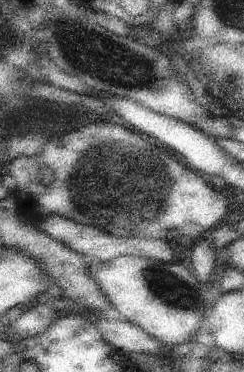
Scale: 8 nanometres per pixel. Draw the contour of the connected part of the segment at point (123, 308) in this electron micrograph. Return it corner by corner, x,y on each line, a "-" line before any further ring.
119,256
111,262
91,262
89,266
93,280
109,298
117,318
141,328
147,336
173,350
181,344
195,344
199,330
205,328
209,310
199,298
201,292
197,276
185,260
179,260
177,264
163,264
151,258

